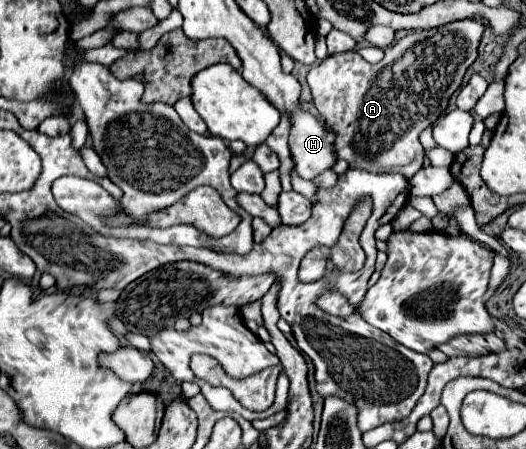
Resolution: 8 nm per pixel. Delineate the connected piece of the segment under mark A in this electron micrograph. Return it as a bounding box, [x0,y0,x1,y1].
[308,19,484,179]

